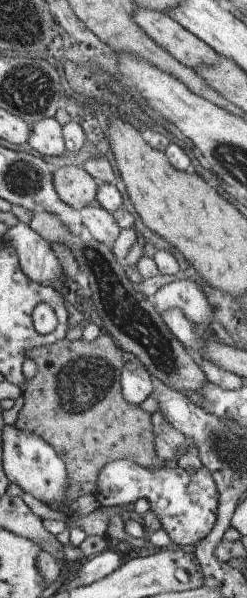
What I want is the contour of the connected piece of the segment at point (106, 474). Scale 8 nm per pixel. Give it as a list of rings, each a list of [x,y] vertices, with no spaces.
[[[126,458],[112,461],[101,469],[100,476],[97,477],[95,497],[102,506],[107,507],[126,507],[144,498],[150,505],[150,510],[156,513],[170,540],[182,548],[191,549],[214,528],[219,492],[211,472],[204,466],[195,474],[190,474],[178,465],[174,468],[163,465],[151,469]]]

